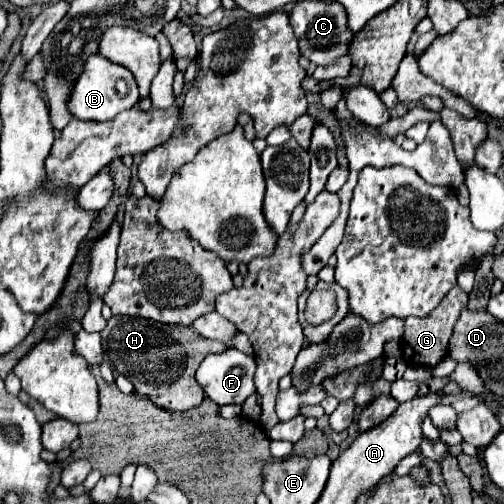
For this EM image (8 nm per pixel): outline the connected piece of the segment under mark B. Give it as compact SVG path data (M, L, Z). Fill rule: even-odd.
M93 54L85 60L83 72L77 76L77 80L73 84L67 106L69 106L71 116L75 116L79 120L109 120L109 118L117 116L117 112L133 108L137 102L139 102L139 90L137 90L133 74L125 66L111 62L111 60L103 58L101 54ZM119 78L129 82L129 94L127 96L119 96L115 90L115 84Z

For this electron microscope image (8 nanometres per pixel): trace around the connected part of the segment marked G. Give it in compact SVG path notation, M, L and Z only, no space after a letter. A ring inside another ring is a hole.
M455 286L455 288L449 290L445 300L425 320L407 318L405 320L405 334L401 338L403 358L409 364L423 364L425 368L433 368L435 364L439 364L447 356L447 346L449 346L449 338L451 338L453 326L455 326L457 316L461 314L461 310L465 306L467 306L467 292L461 286Z

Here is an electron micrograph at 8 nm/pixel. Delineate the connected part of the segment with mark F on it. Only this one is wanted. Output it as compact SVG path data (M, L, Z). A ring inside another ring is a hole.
M237 348L209 354L197 368L197 382L215 404L243 404L253 392L255 358Z

